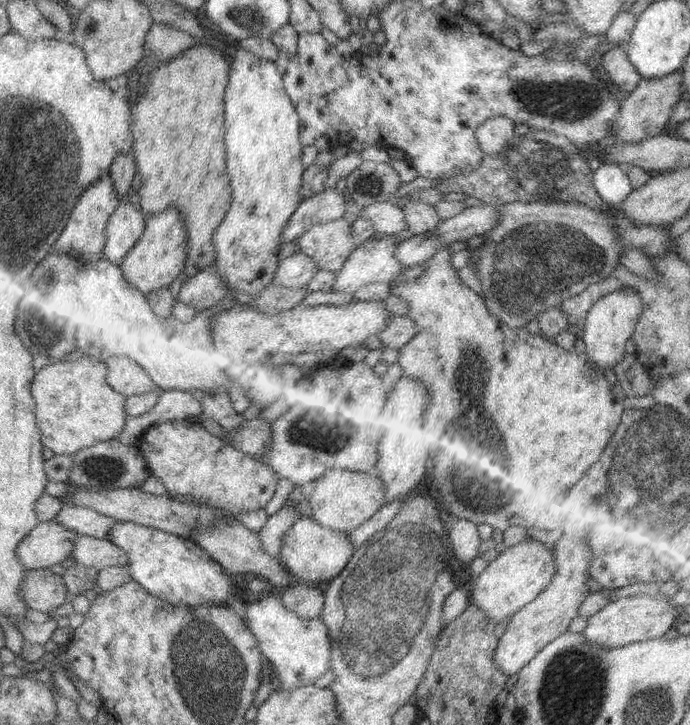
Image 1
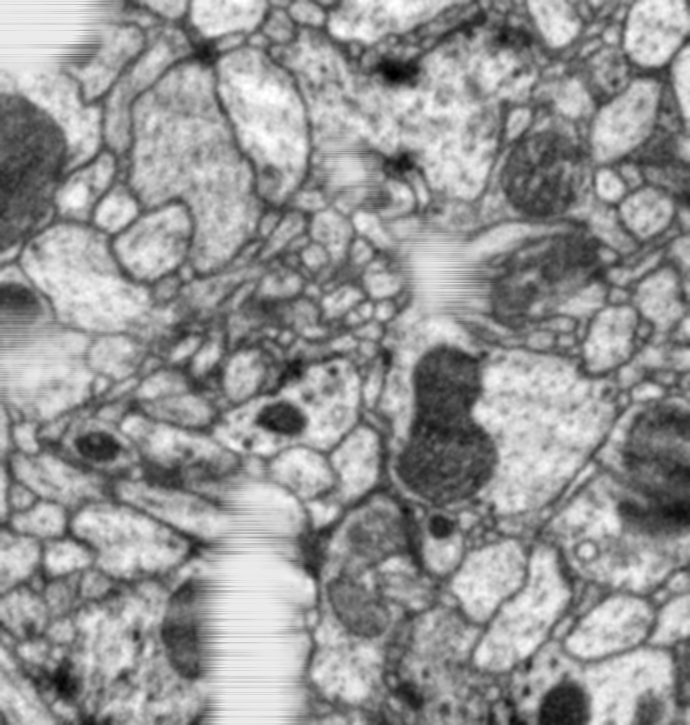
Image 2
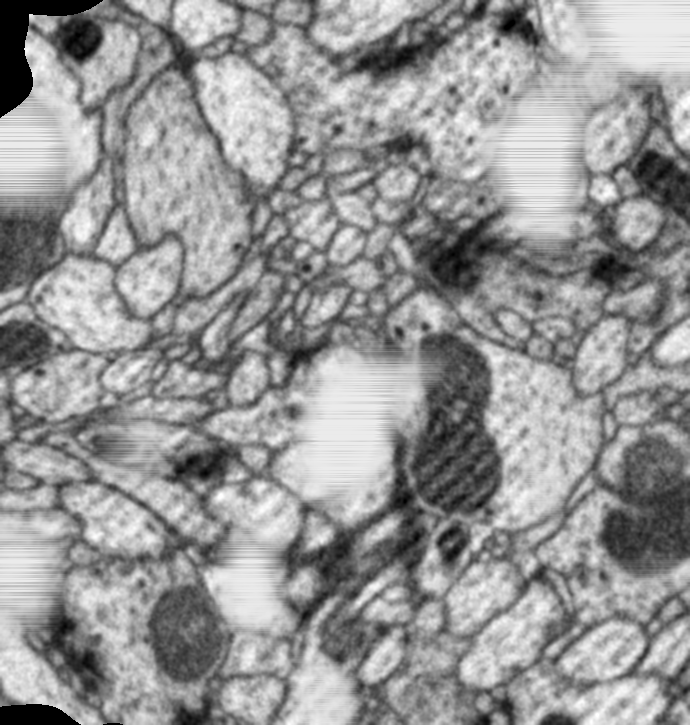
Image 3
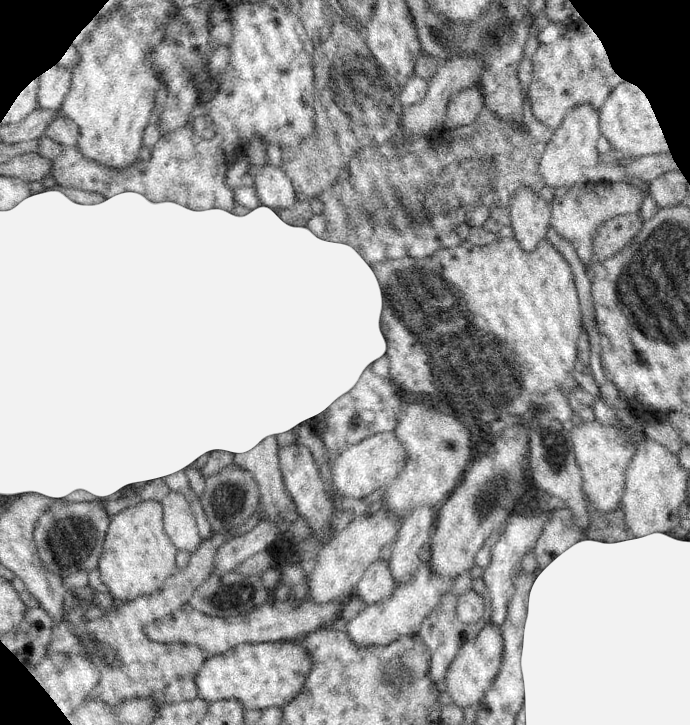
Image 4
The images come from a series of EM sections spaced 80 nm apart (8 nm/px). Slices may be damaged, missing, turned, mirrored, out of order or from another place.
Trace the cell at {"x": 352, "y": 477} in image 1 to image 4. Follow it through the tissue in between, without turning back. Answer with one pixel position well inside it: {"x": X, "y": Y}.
{"x": 363, "y": 468}

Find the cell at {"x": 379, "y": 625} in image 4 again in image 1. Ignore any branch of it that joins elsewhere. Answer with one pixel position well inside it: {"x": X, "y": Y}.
{"x": 301, "y": 652}

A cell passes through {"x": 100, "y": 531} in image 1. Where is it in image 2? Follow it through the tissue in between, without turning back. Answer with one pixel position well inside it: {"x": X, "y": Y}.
{"x": 50, "y": 520}

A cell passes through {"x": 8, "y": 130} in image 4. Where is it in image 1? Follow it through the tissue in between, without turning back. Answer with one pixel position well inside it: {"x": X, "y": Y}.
{"x": 326, "y": 4}

